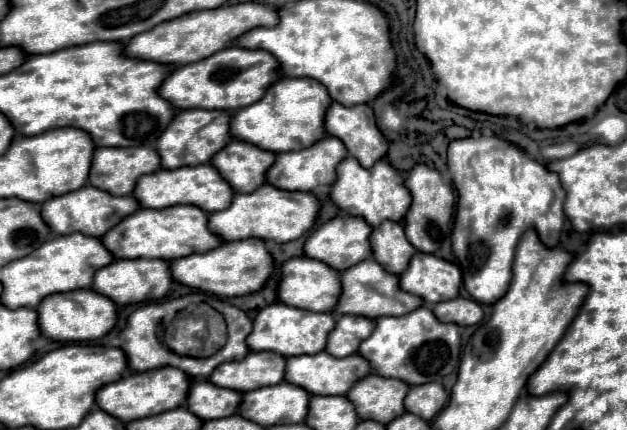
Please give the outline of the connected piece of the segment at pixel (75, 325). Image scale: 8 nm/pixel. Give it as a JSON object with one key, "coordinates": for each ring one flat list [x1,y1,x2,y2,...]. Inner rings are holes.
{"coordinates":[[77,289,69,293,55,293,49,295,37,305,37,323,41,335,61,341,61,343,75,343,75,341,93,341,107,335,117,323,115,303,109,301,105,295,93,289]]}

